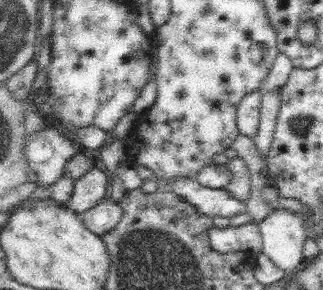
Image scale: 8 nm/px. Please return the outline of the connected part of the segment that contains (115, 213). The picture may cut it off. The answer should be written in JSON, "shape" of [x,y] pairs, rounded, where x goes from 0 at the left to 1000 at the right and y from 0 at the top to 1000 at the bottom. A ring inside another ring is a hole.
{"shape":[[[328,683],[307,710],[254,738],[260,769],[307,814],[322,814],[378,769],[387,728],[372,697]]]}

